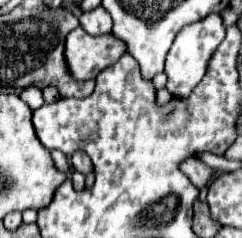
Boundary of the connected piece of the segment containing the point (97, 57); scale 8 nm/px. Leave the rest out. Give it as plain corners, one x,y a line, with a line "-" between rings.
81,27
73,29
65,41
67,71
75,81
95,79
101,69
115,63
125,53
125,45
113,39
113,33
91,37

